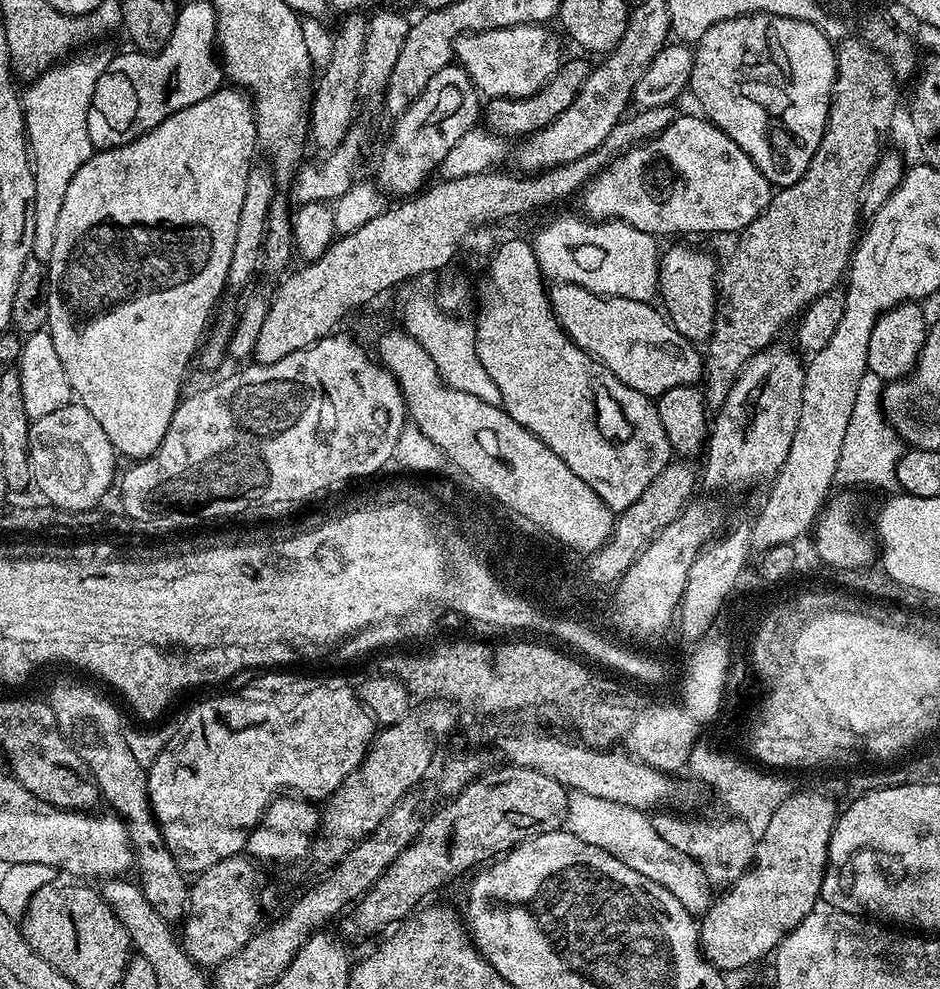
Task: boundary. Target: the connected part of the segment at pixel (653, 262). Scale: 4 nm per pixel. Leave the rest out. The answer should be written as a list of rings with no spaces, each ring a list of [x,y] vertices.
[[[556,216],[537,230],[536,237],[531,237],[545,277],[552,282],[577,284],[599,296],[625,296],[631,300],[655,297],[660,275],[657,237],[634,230],[621,220],[593,222],[577,216]]]

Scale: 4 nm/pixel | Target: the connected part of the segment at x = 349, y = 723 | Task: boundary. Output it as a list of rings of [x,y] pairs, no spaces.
[[[308,676],[304,684],[296,684],[293,688],[248,688],[244,696],[216,696],[213,700],[204,700],[196,704],[184,716],[184,721],[179,721],[179,728],[174,738],[154,758],[151,765],[146,768],[148,773],[148,800],[152,804],[152,814],[160,826],[160,833],[165,846],[170,850],[174,862],[185,874],[199,874],[216,862],[231,856],[241,855],[247,849],[248,835],[258,826],[264,816],[265,810],[271,806],[277,796],[284,793],[299,794],[306,800],[324,802],[332,796],[339,786],[346,780],[346,776],[359,766],[368,752],[378,732],[378,725],[364,708],[357,689],[352,688],[344,680],[332,676],[329,680],[319,680],[316,676]]]

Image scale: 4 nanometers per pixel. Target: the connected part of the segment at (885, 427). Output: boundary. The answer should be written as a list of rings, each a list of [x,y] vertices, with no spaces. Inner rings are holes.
[[[866,371],[862,374],[862,382],[858,382],[858,398],[854,402],[854,414],[850,414],[850,426],[846,426],[846,438],[842,441],[842,454],[838,458],[838,466],[836,467],[836,479],[835,483],[840,486],[852,486],[848,484],[873,484],[876,488],[888,488],[893,487],[896,478],[896,464],[900,460],[901,456],[906,451],[906,445],[900,436],[893,430],[891,424],[888,423],[887,418],[884,416],[884,410],[882,407],[882,381],[878,379],[873,372]]]

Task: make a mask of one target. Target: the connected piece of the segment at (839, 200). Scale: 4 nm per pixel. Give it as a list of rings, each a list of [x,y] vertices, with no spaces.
[[[849,36],[837,45],[835,51],[836,76],[826,130],[822,134],[822,142],[818,142],[818,150],[814,150],[810,166],[806,166],[806,174],[802,174],[802,178],[798,178],[798,182],[789,188],[779,189],[773,195],[766,210],[735,237],[732,257],[719,265],[718,300],[722,305],[723,319],[725,316],[728,324],[717,323],[706,344],[708,352],[706,348],[702,356],[706,377],[702,391],[704,403],[709,409],[718,410],[723,406],[726,394],[730,394],[746,362],[750,362],[754,354],[769,347],[779,337],[776,335],[783,324],[790,323],[792,319],[793,323],[808,305],[833,291],[839,285],[836,283],[845,279],[851,265],[852,253],[858,243],[858,229],[861,227],[862,197],[870,174],[880,161],[880,143],[894,118],[898,80],[888,61],[859,37]]]

